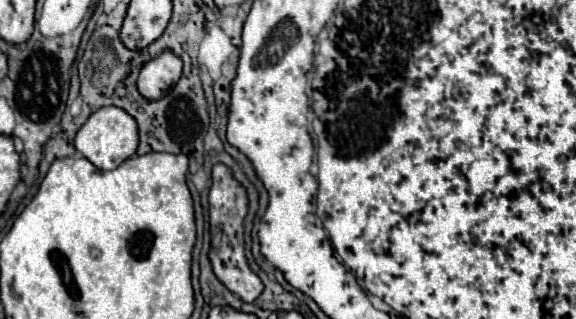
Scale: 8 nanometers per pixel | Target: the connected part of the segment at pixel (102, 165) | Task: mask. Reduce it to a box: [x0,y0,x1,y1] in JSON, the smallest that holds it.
[75,106,139,170]

